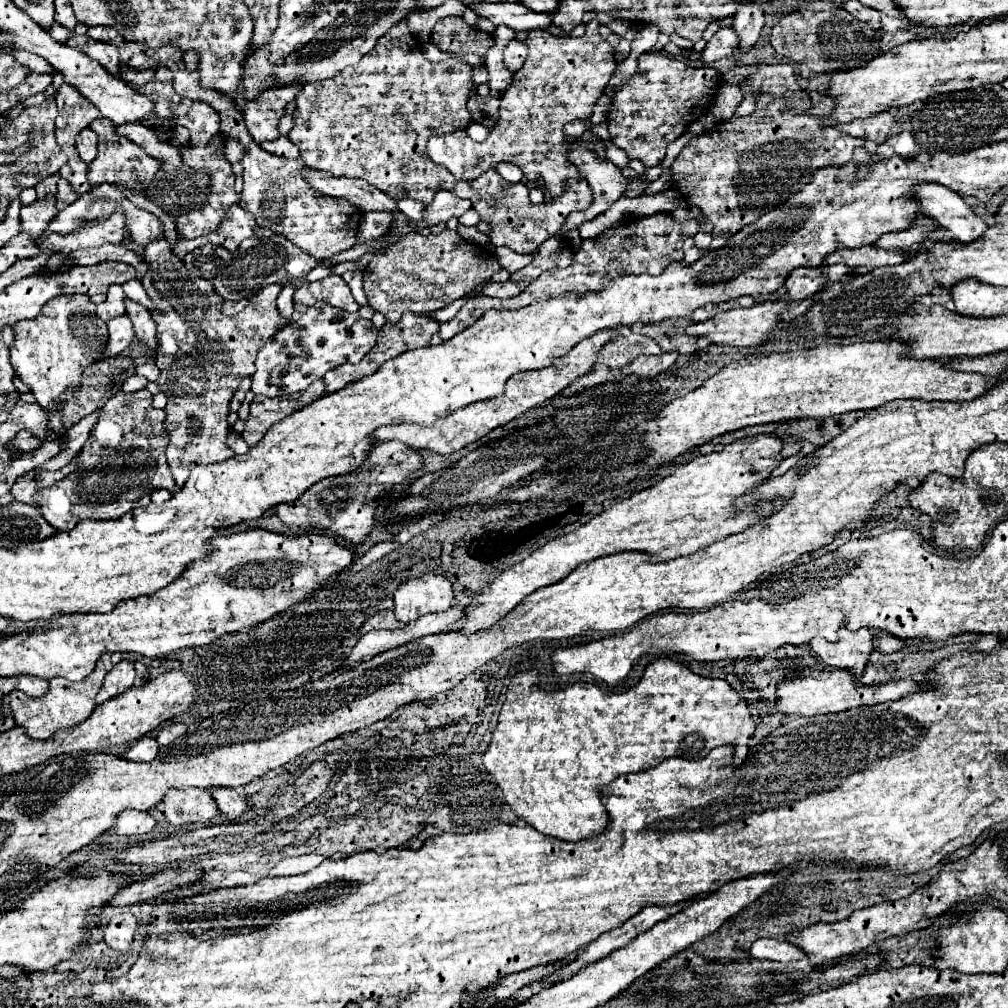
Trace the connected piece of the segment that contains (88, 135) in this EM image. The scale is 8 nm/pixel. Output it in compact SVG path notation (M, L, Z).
M87 127L77 135L77 151L85 163L91 163L97 155L97 135Z

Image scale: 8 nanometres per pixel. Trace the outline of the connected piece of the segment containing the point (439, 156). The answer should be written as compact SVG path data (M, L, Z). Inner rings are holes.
M593 19L585 27L585 35L577 39L561 37L543 29L531 31L527 39L563 39L567 45L547 47L545 61L539 61L539 57L529 57L525 61L525 65L519 69L519 75L515 73L509 91L505 91L501 97L499 125L491 129L491 135L485 143L475 143L465 131L431 137L427 145L431 159L447 167L459 179L475 179L487 169L493 169L497 163L509 161L523 171L527 181L543 177L543 189L549 191L551 197L563 191L563 181L579 179L581 175L577 167L567 159L567 151L571 147L577 147L577 143L563 143L563 125L571 121L587 121L591 117L595 101L603 95L605 85L617 67L613 47L599 35L599 21ZM559 51L565 53L565 57L559 59L557 65ZM549 55L553 59L549 59Z

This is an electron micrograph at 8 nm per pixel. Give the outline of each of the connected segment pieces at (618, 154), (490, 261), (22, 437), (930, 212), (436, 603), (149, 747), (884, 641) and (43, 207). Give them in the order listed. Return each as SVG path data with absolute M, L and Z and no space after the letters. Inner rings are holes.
M603 141L605 143L605 153L607 153L607 159L611 163L615 163L617 167L629 167L629 157L623 149L619 149L617 145L613 145L611 141Z
M445 229L439 235L407 235L387 247L383 255L375 255L363 271L363 289L369 305L383 313L387 321L399 319L403 311L419 315L447 307L455 299L465 297L477 283L489 279L501 269L499 261L467 243L459 233Z
M19 431L19 435L15 435L15 439L11 439L11 449L15 455L23 455L23 453L37 449L41 443L43 443L43 439L33 437L33 433Z
M927 183L927 187L919 187L919 203L923 205L923 213L949 229L959 243L975 241L989 227L961 195L955 195L955 191L943 185Z
M423 573L405 581L395 591L395 617L401 623L411 623L425 613L447 611L453 605L451 581L443 575Z
M143 737L131 743L131 747L125 751L127 761L153 761L159 753L159 745L153 737Z
M879 635L879 639L875 641L875 647L881 653L895 653L895 651L901 651L905 647L905 643L899 639L891 639L891 635Z
M55 197L37 199L33 205L21 207L21 213L19 213L21 231L23 231L29 239L35 241L35 239L47 229L47 223L51 223L51 219L53 219L55 215L57 215Z

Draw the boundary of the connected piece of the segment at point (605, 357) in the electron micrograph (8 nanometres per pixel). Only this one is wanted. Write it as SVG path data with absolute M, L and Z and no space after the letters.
M631 327L619 329L619 339L615 343L607 343L603 347L603 355L599 355L599 363L607 367L625 367L631 359L641 355L661 355L663 349L651 339L641 333L635 333Z

